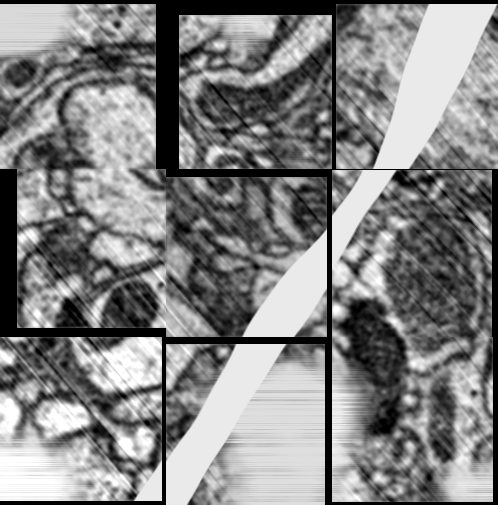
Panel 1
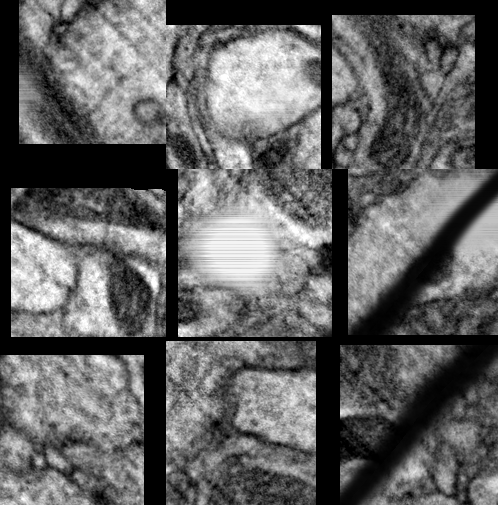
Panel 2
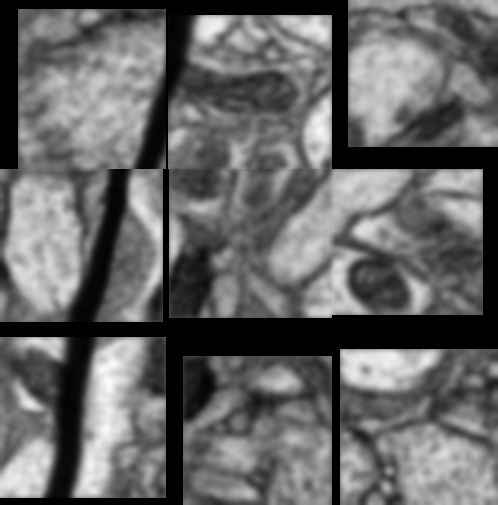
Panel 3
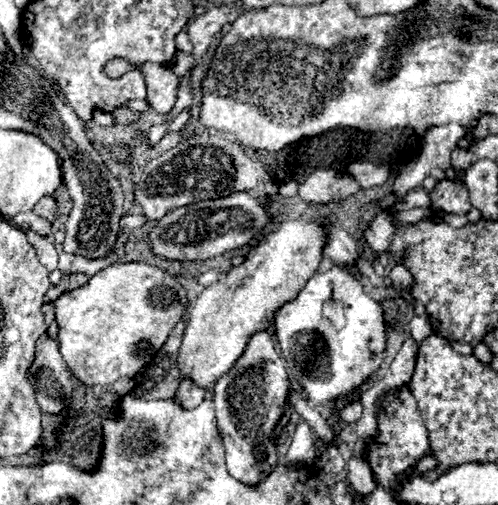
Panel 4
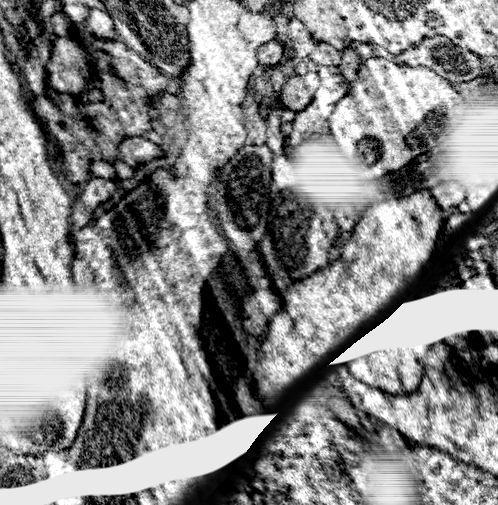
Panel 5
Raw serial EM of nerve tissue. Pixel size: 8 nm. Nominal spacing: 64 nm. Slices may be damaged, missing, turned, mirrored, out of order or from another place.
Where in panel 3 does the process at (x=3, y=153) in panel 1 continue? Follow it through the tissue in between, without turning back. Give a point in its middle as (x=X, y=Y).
(x=462, y=79)

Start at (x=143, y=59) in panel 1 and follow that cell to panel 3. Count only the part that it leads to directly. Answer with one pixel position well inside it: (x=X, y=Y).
(x=307, y=67)

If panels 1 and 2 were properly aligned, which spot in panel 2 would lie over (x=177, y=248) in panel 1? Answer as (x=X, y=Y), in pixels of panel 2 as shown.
(x=414, y=201)

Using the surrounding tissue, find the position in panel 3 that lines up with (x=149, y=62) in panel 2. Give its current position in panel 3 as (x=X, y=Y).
(x=130, y=102)

